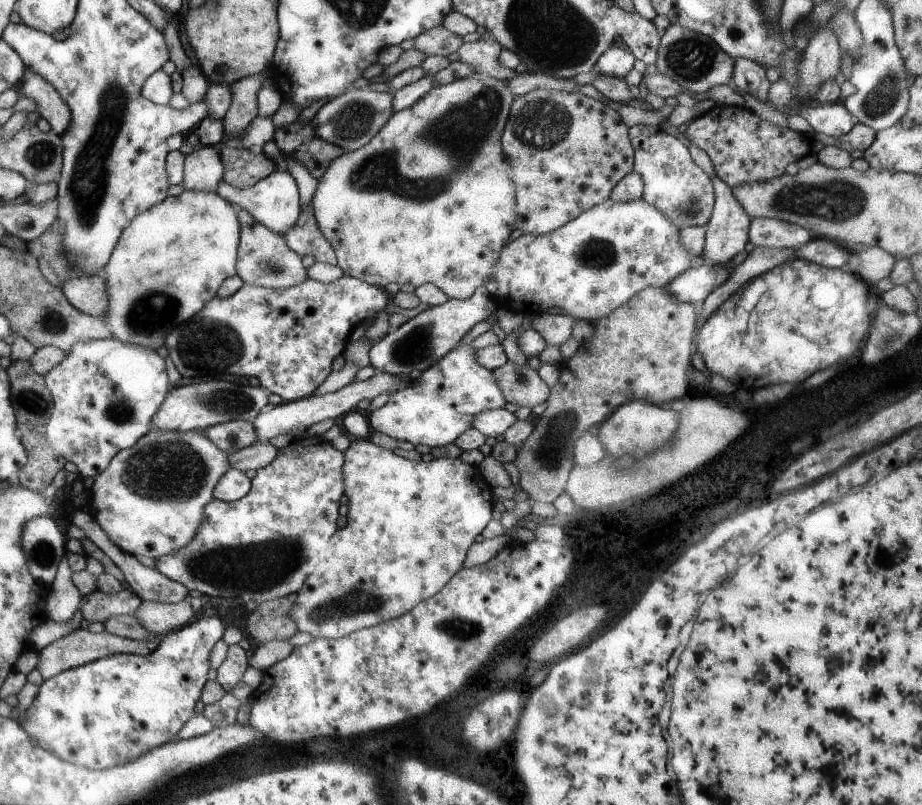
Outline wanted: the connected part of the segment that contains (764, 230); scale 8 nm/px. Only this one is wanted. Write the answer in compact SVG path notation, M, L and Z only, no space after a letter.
M759 217L749 224L749 242L753 247L783 250L799 247L811 238L810 233L801 226L776 219Z

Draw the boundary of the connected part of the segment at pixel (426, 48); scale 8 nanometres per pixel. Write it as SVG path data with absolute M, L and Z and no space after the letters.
M437 25L414 37L413 49L419 50L423 56L446 57L463 44L462 39L458 34L451 34Z

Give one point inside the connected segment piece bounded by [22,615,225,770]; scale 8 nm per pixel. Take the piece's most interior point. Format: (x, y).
(100, 715)

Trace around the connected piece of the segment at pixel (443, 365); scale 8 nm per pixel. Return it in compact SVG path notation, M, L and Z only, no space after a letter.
M462 342L443 359L425 371L414 375L411 386L389 395L379 409L366 413L372 431L413 445L427 446L430 450L445 447L471 428L472 416L487 409L503 409L506 400L492 377L491 371L476 363L474 350Z

